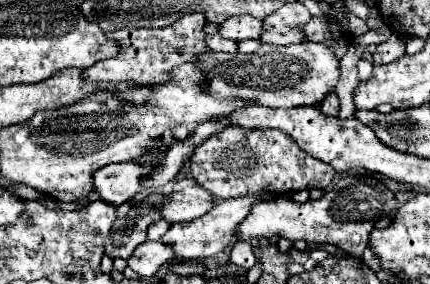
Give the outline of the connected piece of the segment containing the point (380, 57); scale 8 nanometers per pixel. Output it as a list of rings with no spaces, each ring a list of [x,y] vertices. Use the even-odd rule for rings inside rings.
[[[393,34],[387,42],[377,46],[377,50],[373,52],[373,62],[375,64],[389,64],[389,62],[395,62],[403,54],[405,54],[405,38]]]

